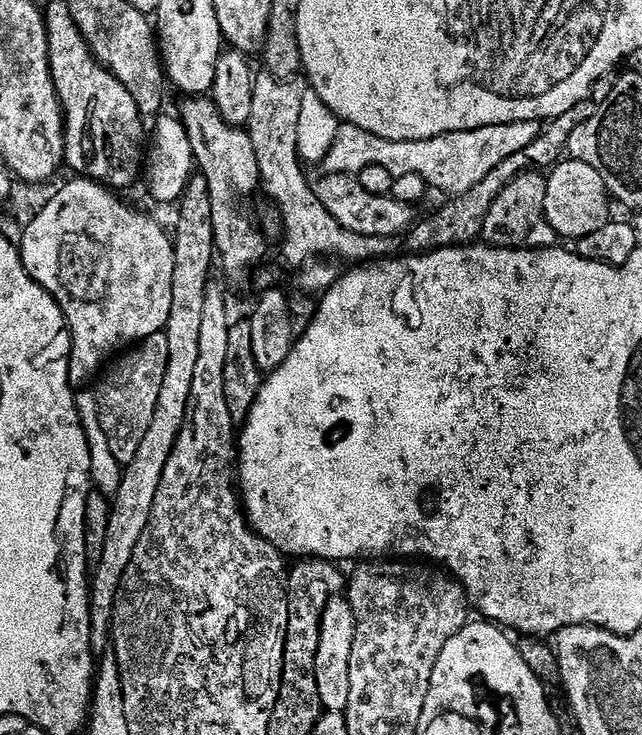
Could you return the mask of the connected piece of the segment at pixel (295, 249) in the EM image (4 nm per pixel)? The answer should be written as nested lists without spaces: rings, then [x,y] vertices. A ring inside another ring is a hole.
[[[259,71],[254,78],[251,118],[247,124],[251,136],[254,153],[258,159],[258,168],[263,191],[280,205],[280,216],[284,232],[282,234],[282,254],[292,266],[302,268],[305,264],[319,258],[336,258],[338,256],[348,262],[368,262],[397,255],[402,248],[401,241],[392,236],[368,236],[354,234],[344,226],[316,198],[315,189],[305,179],[304,166],[297,154],[299,111],[302,110],[302,94],[306,91],[305,85],[299,79],[278,80],[269,72]]]

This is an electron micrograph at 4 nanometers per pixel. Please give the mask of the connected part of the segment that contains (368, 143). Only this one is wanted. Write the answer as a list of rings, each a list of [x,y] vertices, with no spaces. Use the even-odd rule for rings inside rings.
[[[527,120],[482,126],[478,130],[465,132],[447,132],[438,138],[418,142],[394,142],[378,138],[353,124],[341,123],[334,138],[334,146],[330,146],[330,154],[325,158],[323,167],[359,170],[366,166],[382,166],[390,170],[393,178],[416,174],[433,189],[436,187],[440,192],[457,194],[477,186],[478,182],[486,178],[490,170],[494,170],[500,162],[506,161],[506,158],[519,152],[524,153],[526,148],[538,138],[541,129],[537,121]]]

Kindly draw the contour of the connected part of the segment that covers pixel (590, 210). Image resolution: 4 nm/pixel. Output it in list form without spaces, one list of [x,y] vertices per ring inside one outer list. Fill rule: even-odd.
[[[564,158],[547,173],[546,177],[543,219],[558,235],[565,236],[570,242],[577,242],[608,223],[610,197],[602,182],[602,174],[598,174],[598,170],[594,170],[594,166],[586,166],[586,162]]]

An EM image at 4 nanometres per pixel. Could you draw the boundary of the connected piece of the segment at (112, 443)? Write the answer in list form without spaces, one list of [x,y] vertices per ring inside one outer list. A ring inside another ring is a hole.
[[[155,332],[153,336],[147,336],[114,360],[99,373],[95,381],[95,423],[106,438],[106,446],[110,446],[110,454],[114,454],[116,461],[123,466],[134,462],[134,454],[138,454],[138,445],[150,426],[154,406],[158,404],[158,390],[161,389],[161,380],[168,361],[164,333]]]

